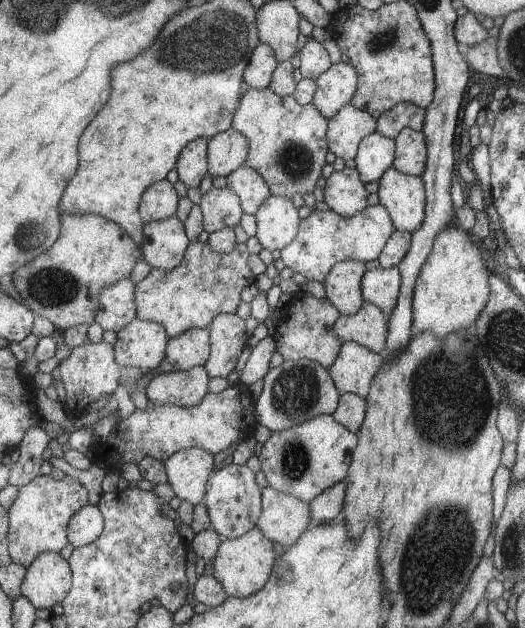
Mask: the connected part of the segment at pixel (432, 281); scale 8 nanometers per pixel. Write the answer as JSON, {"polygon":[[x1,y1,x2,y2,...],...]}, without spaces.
{"polygon":[[452,225,435,236,431,254,421,266,413,288,413,324,414,336,421,332,433,332,444,338,459,330,471,331,475,320,480,318,481,311,489,300,489,270,485,266,481,247,471,238,469,231]]}

